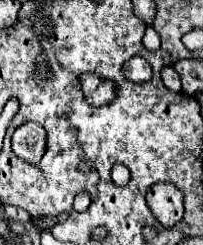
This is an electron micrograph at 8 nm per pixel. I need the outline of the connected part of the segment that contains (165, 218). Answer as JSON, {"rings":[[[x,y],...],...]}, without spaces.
{"rings":[[[155,183],[146,194],[147,205],[163,227],[173,227],[183,217],[183,195],[173,183]]]}

